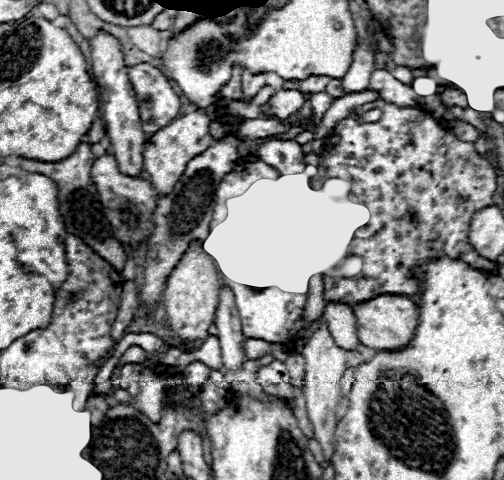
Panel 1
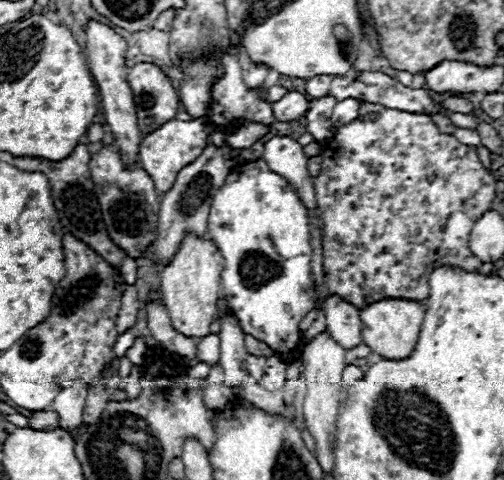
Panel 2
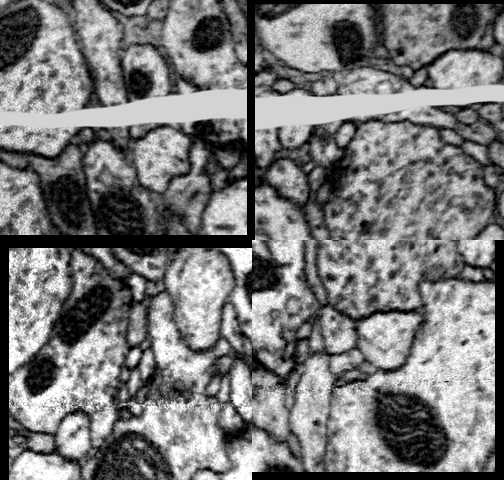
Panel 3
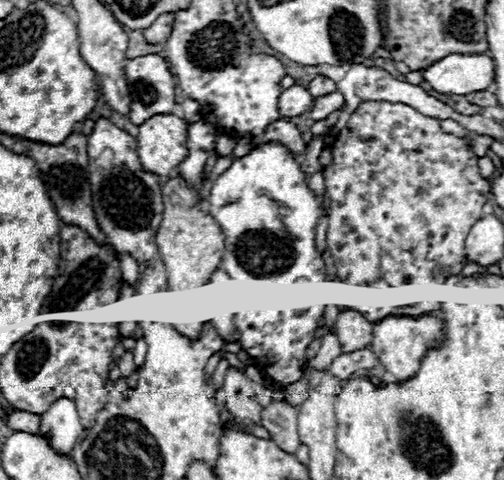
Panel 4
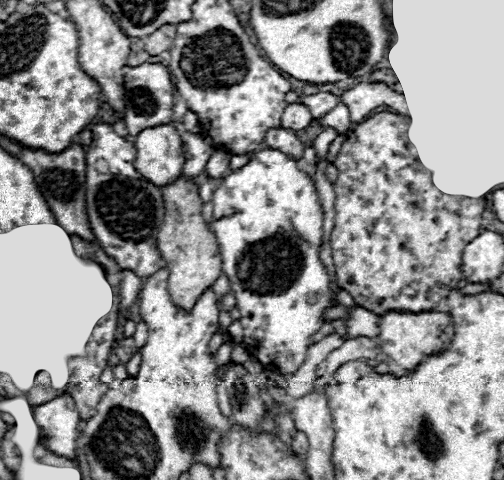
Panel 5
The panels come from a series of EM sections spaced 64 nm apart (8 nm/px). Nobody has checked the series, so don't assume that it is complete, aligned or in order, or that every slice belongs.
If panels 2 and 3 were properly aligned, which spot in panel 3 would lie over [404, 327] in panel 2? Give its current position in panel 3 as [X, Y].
[395, 334]

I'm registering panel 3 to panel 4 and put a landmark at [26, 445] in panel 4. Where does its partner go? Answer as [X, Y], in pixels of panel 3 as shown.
[34, 464]

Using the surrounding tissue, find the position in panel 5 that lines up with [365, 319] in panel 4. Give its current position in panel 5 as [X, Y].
[365, 310]

